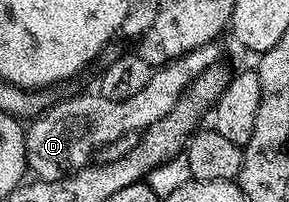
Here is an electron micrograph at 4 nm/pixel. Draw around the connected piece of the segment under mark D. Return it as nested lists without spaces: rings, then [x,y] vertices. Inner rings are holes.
[[[211,43],[191,49],[183,57],[153,68],[150,83],[146,83],[146,87],[142,87],[138,95],[130,95],[130,99],[111,101],[89,95],[68,97],[65,101],[57,100],[49,105],[27,126],[24,134],[27,168],[31,176],[42,181],[58,181],[61,177],[67,177],[77,169],[84,168],[95,158],[92,156],[99,149],[103,150],[119,137],[128,137],[132,132],[135,134],[137,131],[148,129],[172,110],[174,103],[178,103],[184,90],[194,79],[198,79],[198,75],[207,73],[221,60],[218,46],[219,44]]]

